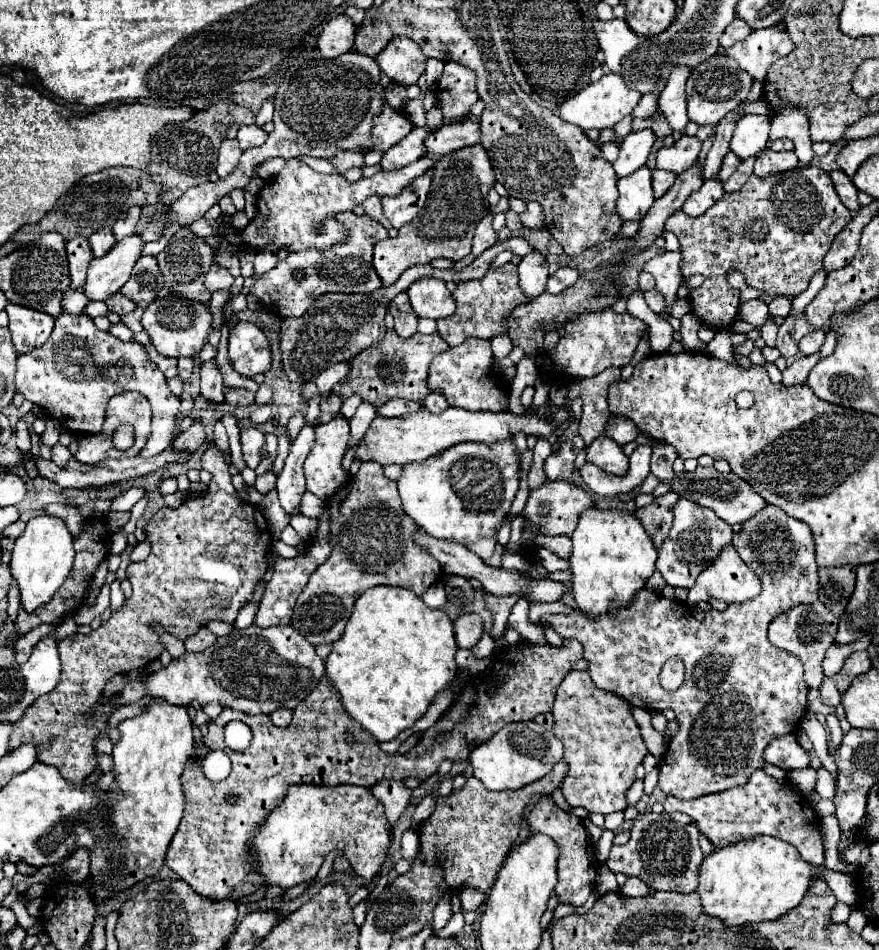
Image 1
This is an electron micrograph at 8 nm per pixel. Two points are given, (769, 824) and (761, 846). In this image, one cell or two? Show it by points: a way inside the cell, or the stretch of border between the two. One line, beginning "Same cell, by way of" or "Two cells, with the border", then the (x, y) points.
Two cells, with the border (716, 848), (722, 849), (723, 847), (733, 845), (733, 843), (743, 842), (756, 836), (771, 836), (796, 847), (804, 862), (818, 866), (823, 864)

